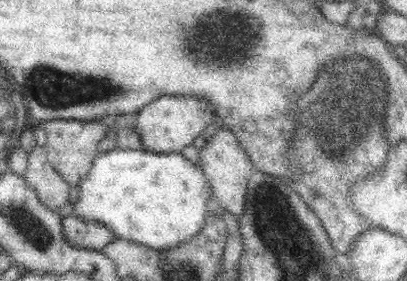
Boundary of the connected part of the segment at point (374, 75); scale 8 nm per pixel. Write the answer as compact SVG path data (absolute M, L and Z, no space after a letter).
M345 57L327 63L318 72L315 84L309 92L303 92L295 106L290 108L294 112L294 135L286 146L286 158L292 168L298 168L298 179L289 182L290 187L303 199L313 214L319 217L324 231L336 252L347 254L350 244L364 231L369 229L366 218L359 216L350 203L350 188L367 175L374 173L383 166L387 153L390 151L387 135L383 130L383 118L387 108L387 88L385 79L381 77L379 65L365 59L365 57Z

